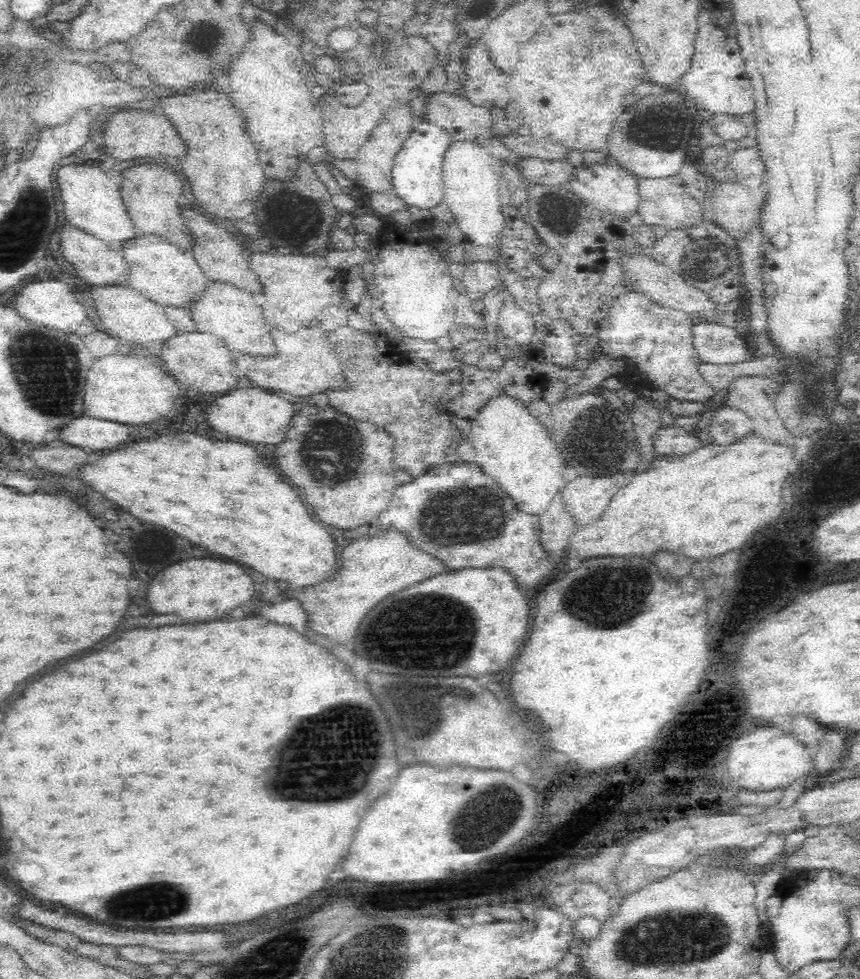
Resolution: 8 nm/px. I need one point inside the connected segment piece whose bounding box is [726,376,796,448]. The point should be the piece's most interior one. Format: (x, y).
(754, 396)

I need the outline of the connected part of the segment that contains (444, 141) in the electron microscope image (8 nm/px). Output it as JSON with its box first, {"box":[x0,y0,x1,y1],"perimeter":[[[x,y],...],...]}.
{"box":[392,122,450,210],"perimeter":[[[424,122],[424,124],[418,124],[410,132],[408,140],[404,142],[402,150],[398,151],[394,159],[392,169],[394,190],[406,204],[428,210],[442,202],[444,184],[442,184],[440,172],[442,172],[442,160],[444,160],[448,146],[450,146],[450,138],[442,128],[438,128],[438,125]]]}

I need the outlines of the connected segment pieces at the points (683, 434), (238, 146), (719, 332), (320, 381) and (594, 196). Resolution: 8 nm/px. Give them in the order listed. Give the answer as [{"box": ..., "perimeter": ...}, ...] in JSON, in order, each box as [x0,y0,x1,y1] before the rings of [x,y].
[{"box":[653,426,705,455],"perimeter":[[[666,426],[660,428],[656,434],[653,434],[653,439],[655,451],[660,455],[687,455],[705,447],[703,434],[696,437],[682,427]]]},{"box":[158,92,266,220],"perimeter":[[[214,92],[164,96],[158,103],[158,111],[174,125],[188,148],[187,155],[179,159],[179,163],[202,208],[220,220],[246,220],[248,212],[258,210],[258,200],[266,190],[266,176],[258,164],[258,152],[246,132],[242,112],[234,108],[226,94]]]},{"box":[692,323,750,365],"perimeter":[[[700,323],[692,329],[693,345],[704,364],[735,365],[750,358],[737,329],[719,324]]]},{"box":[256,330,344,396],"perimeter":[[[274,330],[274,342],[278,346],[276,358],[256,358],[256,386],[272,392],[288,392],[292,396],[314,396],[326,394],[328,390],[344,390],[344,370],[334,356],[328,338],[320,330],[300,330],[284,334]]]},{"box":[565,162,640,220],"perimeter":[[[586,162],[576,168],[565,187],[582,200],[585,205],[592,207],[594,210],[609,212],[612,216],[625,220],[626,216],[638,214],[637,210],[640,202],[638,183],[639,178],[628,174],[626,170]]]}]

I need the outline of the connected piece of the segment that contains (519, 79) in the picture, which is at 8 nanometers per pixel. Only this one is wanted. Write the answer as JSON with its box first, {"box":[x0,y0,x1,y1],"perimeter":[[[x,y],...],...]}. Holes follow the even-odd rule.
{"box":[508,6,644,152],"perimeter":[[[573,6],[564,14],[554,14],[552,18],[546,18],[540,30],[522,44],[518,56],[518,62],[508,73],[508,88],[517,125],[536,138],[546,138],[576,151],[606,152],[608,134],[614,128],[614,120],[624,112],[622,100],[634,88],[634,84],[642,82],[644,76],[642,62],[624,21],[620,22],[618,16],[608,10],[608,6]],[[538,84],[544,88],[544,98],[538,94]]]}

